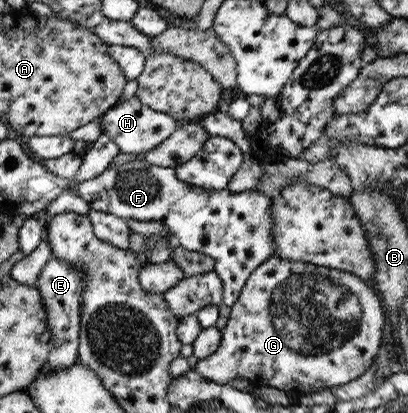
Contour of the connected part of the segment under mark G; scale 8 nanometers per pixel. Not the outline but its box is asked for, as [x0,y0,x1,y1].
[193,255,383,396]

